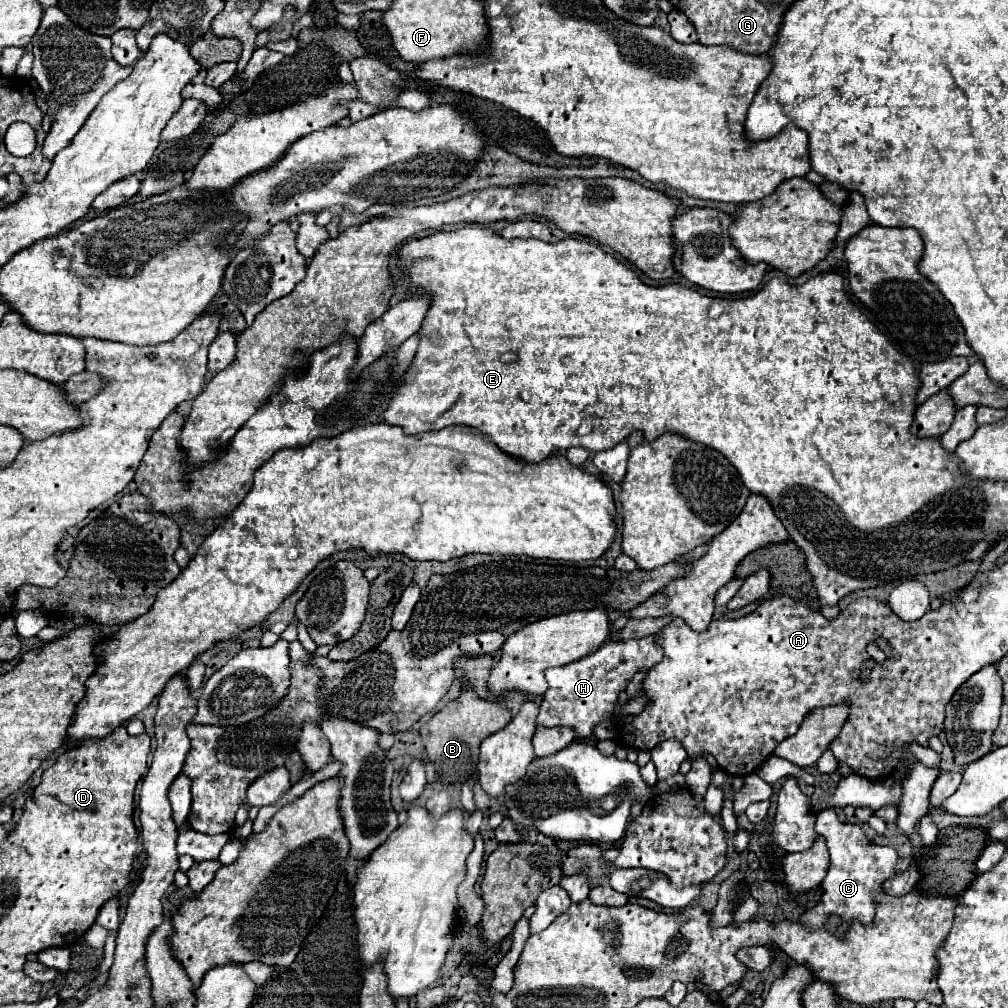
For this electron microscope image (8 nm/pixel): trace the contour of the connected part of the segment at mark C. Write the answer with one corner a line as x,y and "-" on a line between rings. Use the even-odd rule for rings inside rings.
824,809
818,813
816,831
824,835
828,851
830,851
830,867
822,881
822,899
814,909
808,909
802,913
800,921
808,927
820,927
824,919
830,917
830,913
838,913
844,919
844,927
838,929
838,935
844,933
846,925
850,921
862,921
870,923
874,917
874,903
870,899
870,893
882,891
882,881
894,875
894,863
898,859
896,851
892,847
878,847
870,841
866,841
864,831
858,825
842,823
834,809

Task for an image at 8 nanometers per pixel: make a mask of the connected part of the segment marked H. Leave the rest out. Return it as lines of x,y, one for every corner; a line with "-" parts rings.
656,635
644,639
630,639
620,643
606,643
596,653
588,655
588,659
580,659
576,663
568,663
556,669
544,671
548,681
548,691
540,703
538,725
544,727
574,727
576,735
586,739
592,735
592,727
602,719
614,715
614,707
618,703
618,693
626,689
628,681
634,673
650,669
656,659
660,659
660,647
656,645

